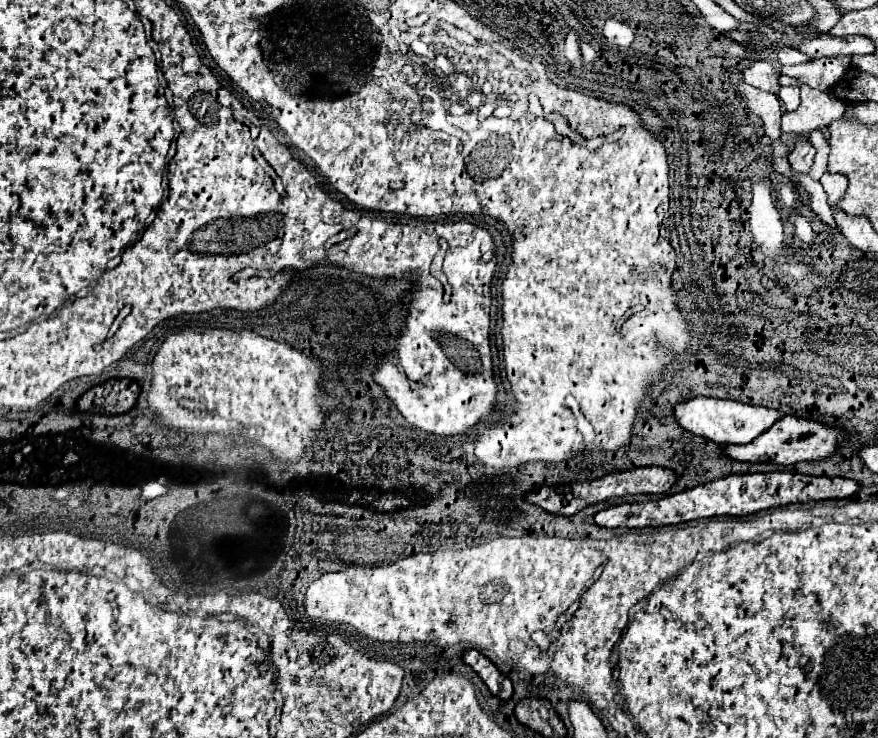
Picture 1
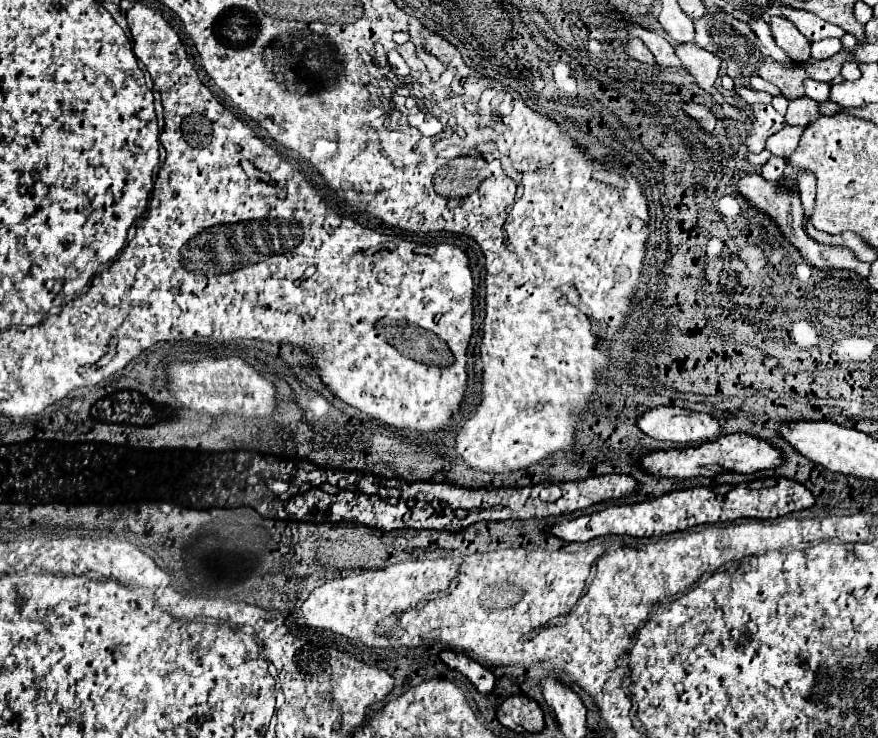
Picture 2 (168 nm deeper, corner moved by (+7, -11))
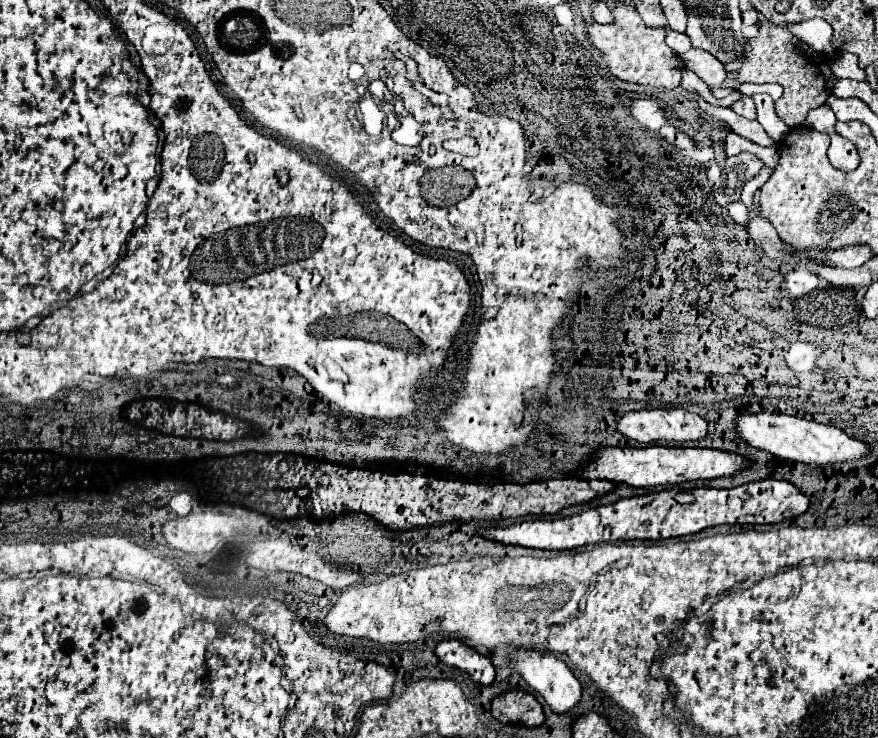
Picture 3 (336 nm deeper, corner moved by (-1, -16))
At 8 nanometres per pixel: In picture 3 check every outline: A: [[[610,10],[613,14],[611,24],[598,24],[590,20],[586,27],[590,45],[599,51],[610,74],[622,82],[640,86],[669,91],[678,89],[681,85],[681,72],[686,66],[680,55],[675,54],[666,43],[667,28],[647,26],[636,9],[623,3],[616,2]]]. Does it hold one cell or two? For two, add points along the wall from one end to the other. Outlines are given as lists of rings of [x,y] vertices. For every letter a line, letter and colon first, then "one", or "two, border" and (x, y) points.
A: one

